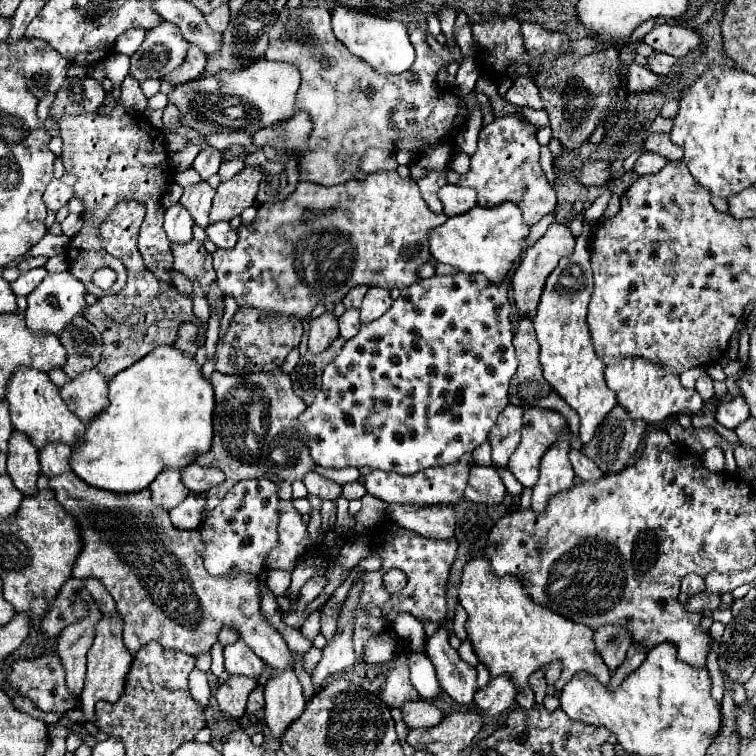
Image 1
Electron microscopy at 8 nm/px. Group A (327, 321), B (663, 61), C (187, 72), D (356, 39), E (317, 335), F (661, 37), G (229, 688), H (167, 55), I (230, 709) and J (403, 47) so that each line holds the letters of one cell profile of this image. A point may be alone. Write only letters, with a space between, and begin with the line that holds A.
A E
B
C
D J
F
G I
H

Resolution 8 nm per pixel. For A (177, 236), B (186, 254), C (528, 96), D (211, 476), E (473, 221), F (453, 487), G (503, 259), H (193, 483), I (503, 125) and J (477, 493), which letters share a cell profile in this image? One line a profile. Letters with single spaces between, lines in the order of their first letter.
A
B
C
D H
E G
F
I
J

